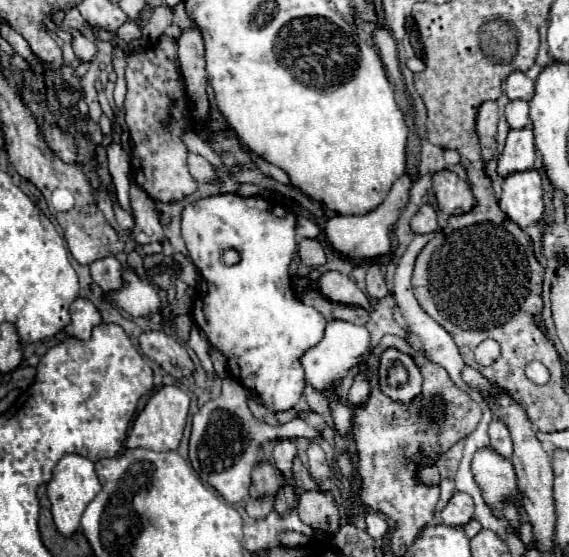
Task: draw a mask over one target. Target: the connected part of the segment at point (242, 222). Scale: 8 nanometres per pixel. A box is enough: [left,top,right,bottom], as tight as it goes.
[182,193,326,413]

